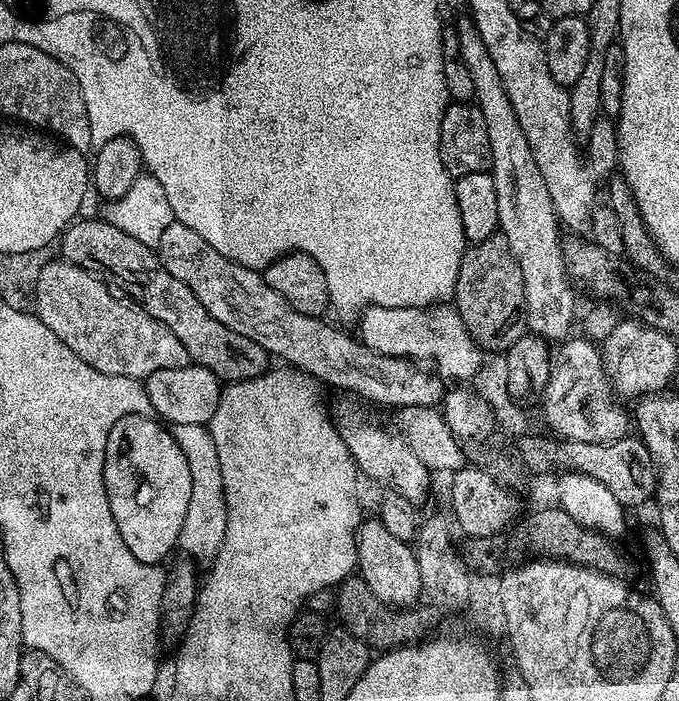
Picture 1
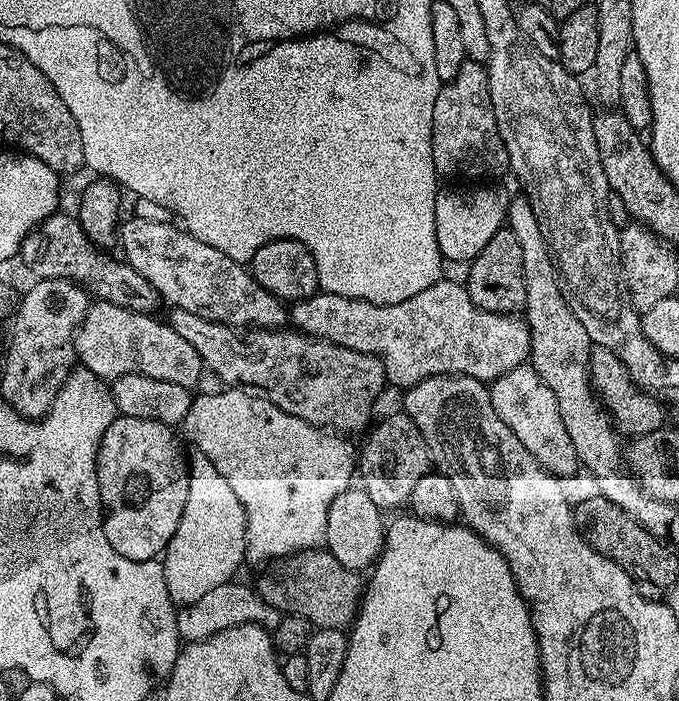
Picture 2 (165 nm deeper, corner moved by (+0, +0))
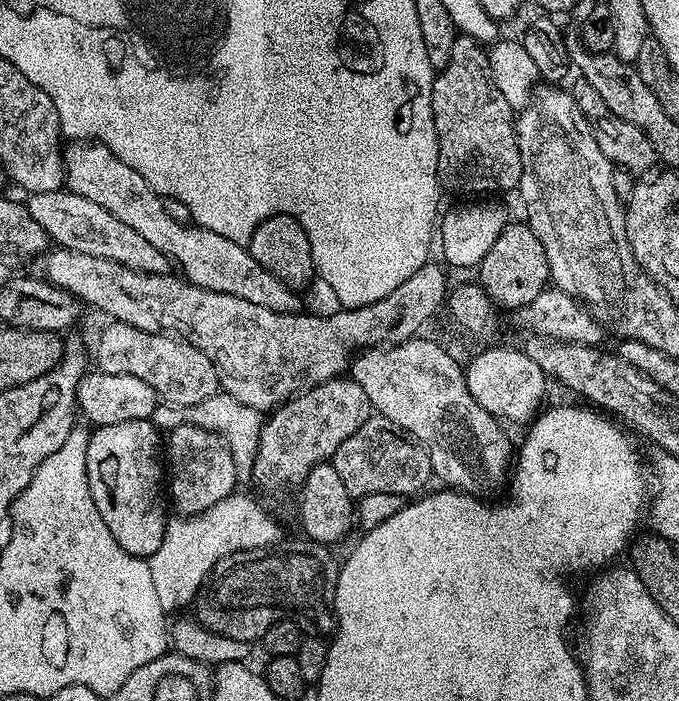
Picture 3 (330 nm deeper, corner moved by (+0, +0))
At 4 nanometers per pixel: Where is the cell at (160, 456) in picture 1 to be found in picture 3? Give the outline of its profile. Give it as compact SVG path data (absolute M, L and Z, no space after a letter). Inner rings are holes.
M131 420L130 422L114 422L114 426L99 426L89 435L86 446L86 474L90 482L90 494L94 498L94 506L98 506L98 514L102 514L102 522L110 526L110 534L114 534L114 542L122 546L131 556L147 558L162 546L164 528L169 517L164 516L164 500L166 504L166 468L162 463L162 436L151 420Z

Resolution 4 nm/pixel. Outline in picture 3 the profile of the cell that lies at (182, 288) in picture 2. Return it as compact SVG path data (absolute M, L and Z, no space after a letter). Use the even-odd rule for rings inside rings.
M67 190L33 192L27 197L26 203L34 222L42 226L53 245L98 258L110 258L110 262L122 262L122 266L130 266L130 270L162 273L169 271L170 261L166 254L162 254L162 250L158 250L153 243L146 242L146 238L142 238L138 230L126 226L126 222L116 218L105 207L98 206L98 202L82 198L82 194Z

